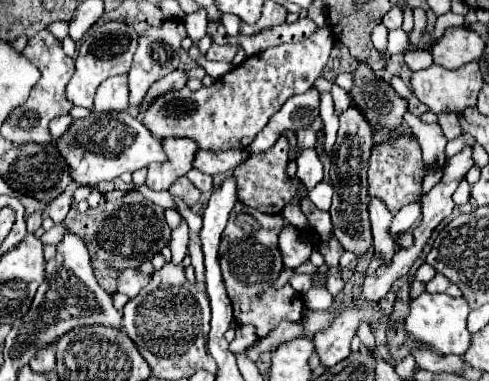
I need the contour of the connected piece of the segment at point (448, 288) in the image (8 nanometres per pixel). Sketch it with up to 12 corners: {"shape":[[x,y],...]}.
{"shape":[[442,274],[426,284],[426,292],[462,296],[462,290]]}

